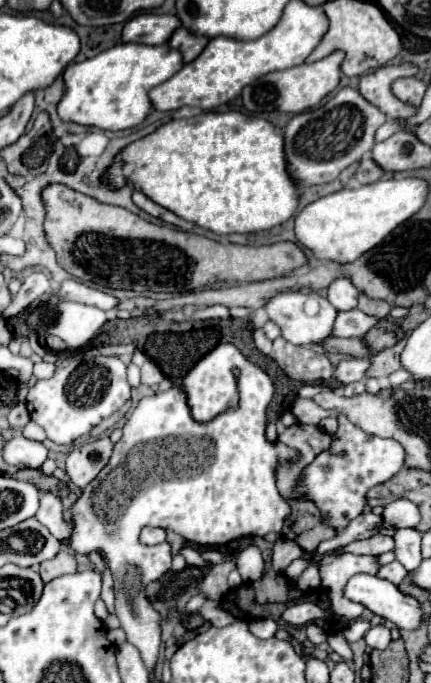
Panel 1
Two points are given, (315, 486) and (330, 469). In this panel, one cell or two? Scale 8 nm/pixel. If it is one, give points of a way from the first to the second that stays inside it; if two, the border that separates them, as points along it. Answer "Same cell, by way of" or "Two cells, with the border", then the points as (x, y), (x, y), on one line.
Same cell, by way of (326, 489)

